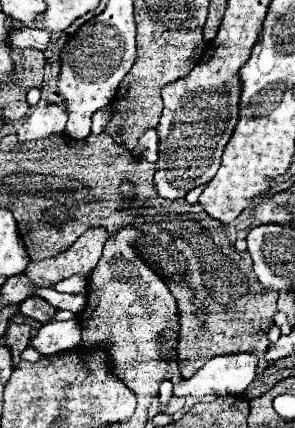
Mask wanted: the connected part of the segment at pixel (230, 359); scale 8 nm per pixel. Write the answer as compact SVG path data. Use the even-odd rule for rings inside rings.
M248 353L216 356L189 379L174 386L174 396L240 396L254 380L258 360Z

